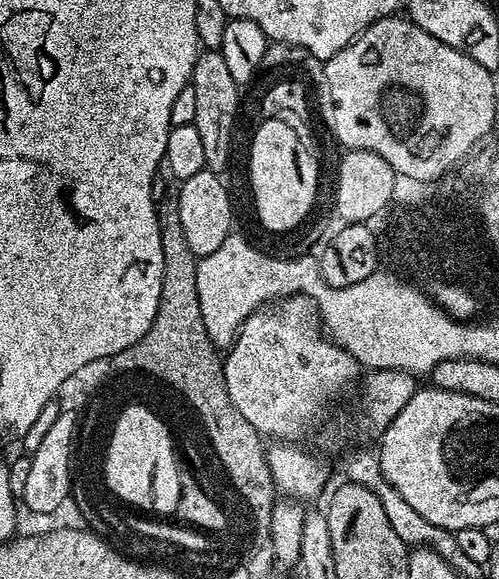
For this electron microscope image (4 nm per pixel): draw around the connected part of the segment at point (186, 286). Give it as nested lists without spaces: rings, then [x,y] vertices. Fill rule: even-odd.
[[[167,179],[165,193],[156,204],[159,235],[162,236],[164,275],[162,296],[158,312],[154,316],[154,324],[150,324],[142,340],[112,355],[111,369],[121,372],[125,367],[143,367],[143,370],[164,375],[164,378],[184,389],[184,394],[203,414],[207,431],[211,431],[211,440],[215,442],[212,450],[218,452],[224,461],[219,469],[225,477],[232,475],[236,486],[243,490],[253,510],[256,510],[256,522],[260,522],[260,538],[271,542],[272,533],[264,534],[264,522],[272,522],[272,512],[278,505],[278,491],[270,472],[268,450],[264,446],[265,439],[256,431],[254,424],[250,424],[250,420],[246,420],[246,416],[242,416],[242,412],[234,408],[234,400],[230,400],[230,392],[226,392],[221,351],[212,343],[210,336],[206,336],[206,324],[202,324],[202,304],[198,304],[198,259],[194,252],[190,252],[190,244],[186,244],[178,211],[180,195],[181,181]]]

